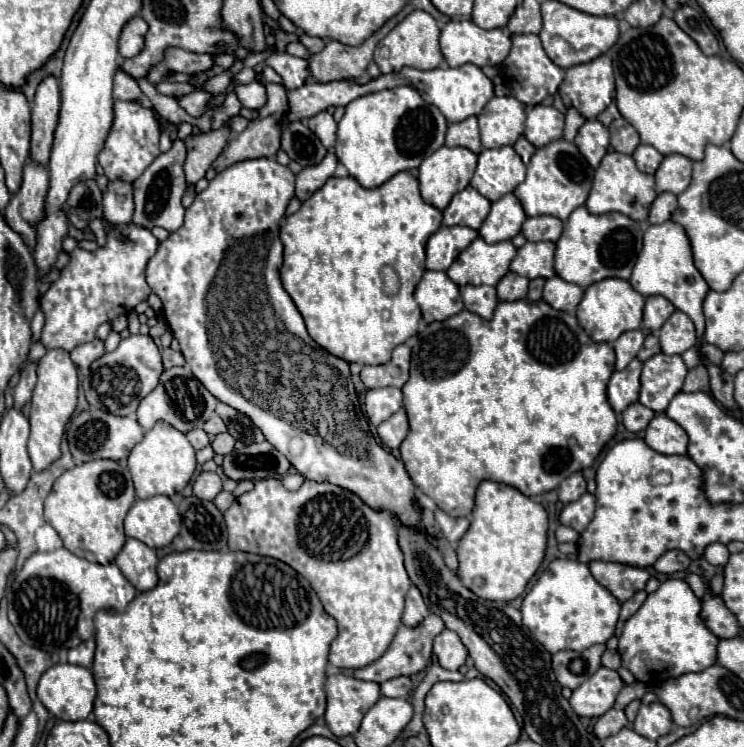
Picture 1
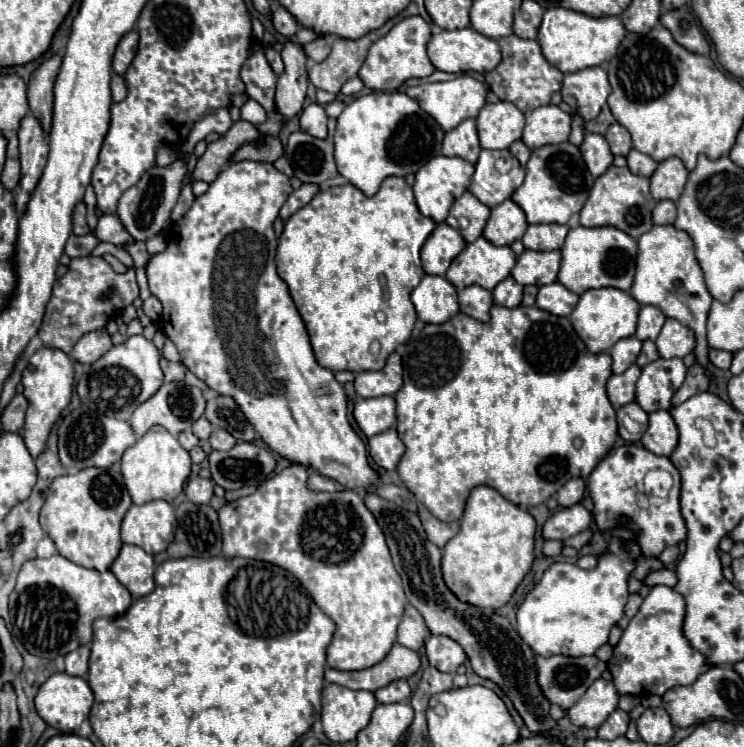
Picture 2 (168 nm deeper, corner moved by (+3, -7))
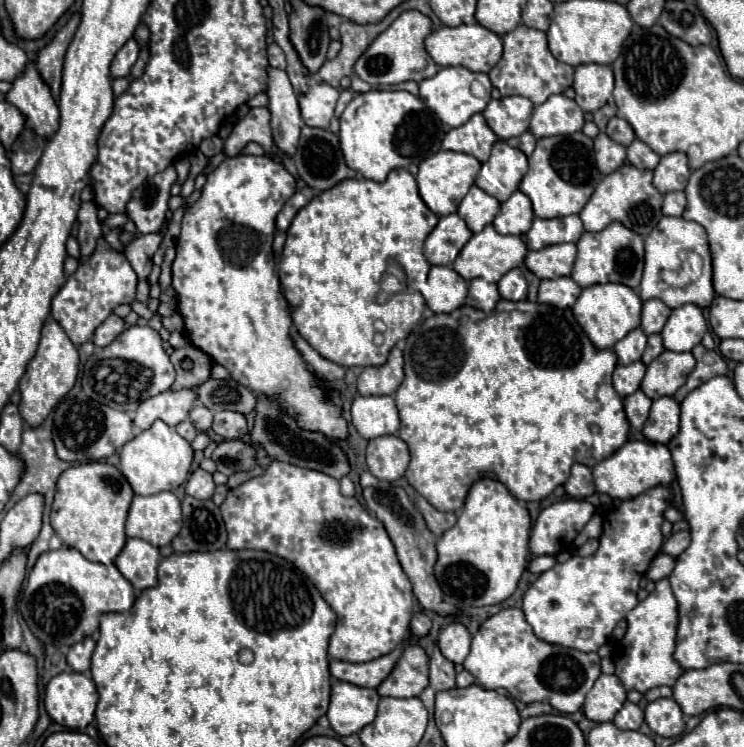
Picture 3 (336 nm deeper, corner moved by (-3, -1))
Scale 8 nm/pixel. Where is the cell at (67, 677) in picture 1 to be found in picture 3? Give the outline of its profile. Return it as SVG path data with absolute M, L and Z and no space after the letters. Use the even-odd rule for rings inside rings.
M65 671L55 675L45 693L45 709L49 717L69 729L83 731L95 715L95 705L99 701L99 693L95 683L75 671Z

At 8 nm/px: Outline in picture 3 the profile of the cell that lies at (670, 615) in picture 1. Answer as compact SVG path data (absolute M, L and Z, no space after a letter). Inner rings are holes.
M659 579L655 583L655 591L649 593L649 597L627 615L627 633L621 639L619 651L615 655L615 675L621 679L627 691L635 689L639 693L645 693L659 685L675 685L675 681L683 673L681 665L673 659L677 621L677 599L673 597L669 579Z

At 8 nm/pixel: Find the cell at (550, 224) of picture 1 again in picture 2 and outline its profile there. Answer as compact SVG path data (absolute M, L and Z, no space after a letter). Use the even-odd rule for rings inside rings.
M559 223L529 225L529 229L523 235L523 245L527 249L539 249L539 251L561 249L567 231L569 231L569 227L567 225L559 225Z

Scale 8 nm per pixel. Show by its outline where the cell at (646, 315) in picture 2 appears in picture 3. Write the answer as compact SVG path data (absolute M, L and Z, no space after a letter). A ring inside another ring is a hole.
M647 299L643 301L643 311L641 311L641 329L645 335L661 333L671 309L661 301L661 299Z

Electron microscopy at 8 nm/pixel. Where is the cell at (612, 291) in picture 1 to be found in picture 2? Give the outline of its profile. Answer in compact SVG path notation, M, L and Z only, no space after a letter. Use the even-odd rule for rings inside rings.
M601 287L601 289L589 289L581 295L577 307L569 315L573 329L577 335L585 341L587 349L591 353L603 353L611 349L619 339L635 335L635 325L637 325L637 315L639 315L641 305L627 293L615 287Z

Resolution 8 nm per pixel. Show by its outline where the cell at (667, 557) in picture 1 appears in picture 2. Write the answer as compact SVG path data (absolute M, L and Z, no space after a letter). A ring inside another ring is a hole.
M667 547L661 555L659 555L659 561L665 565L665 567L675 567L679 559L679 547Z

